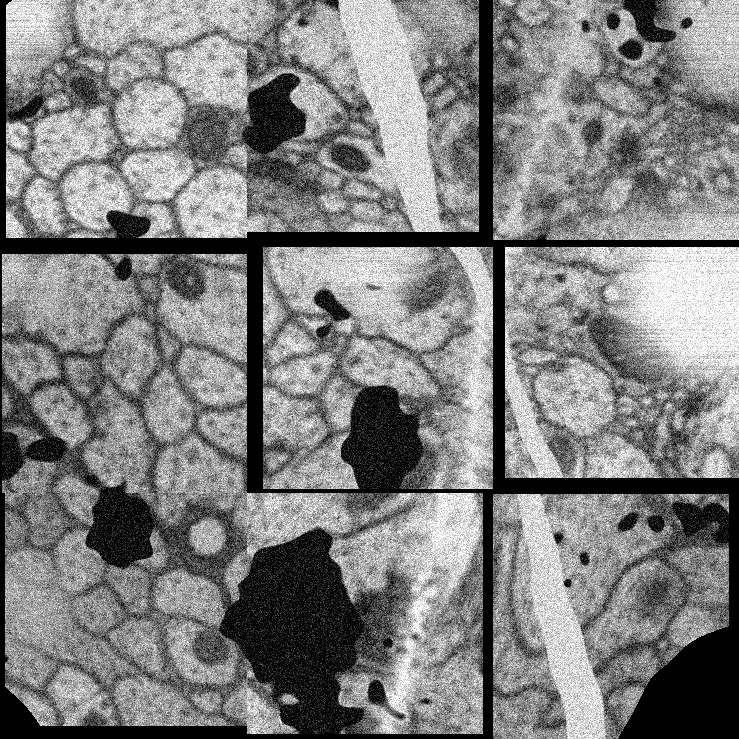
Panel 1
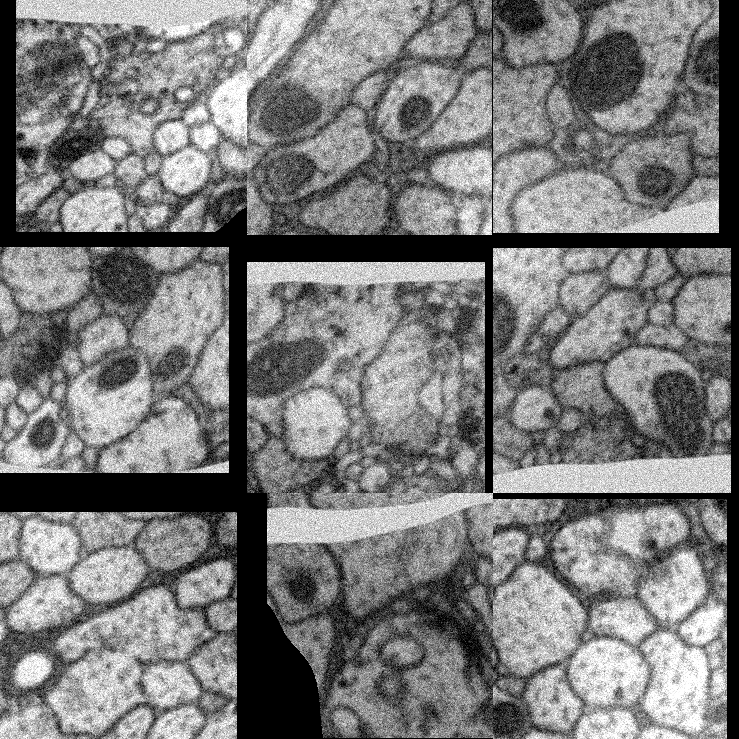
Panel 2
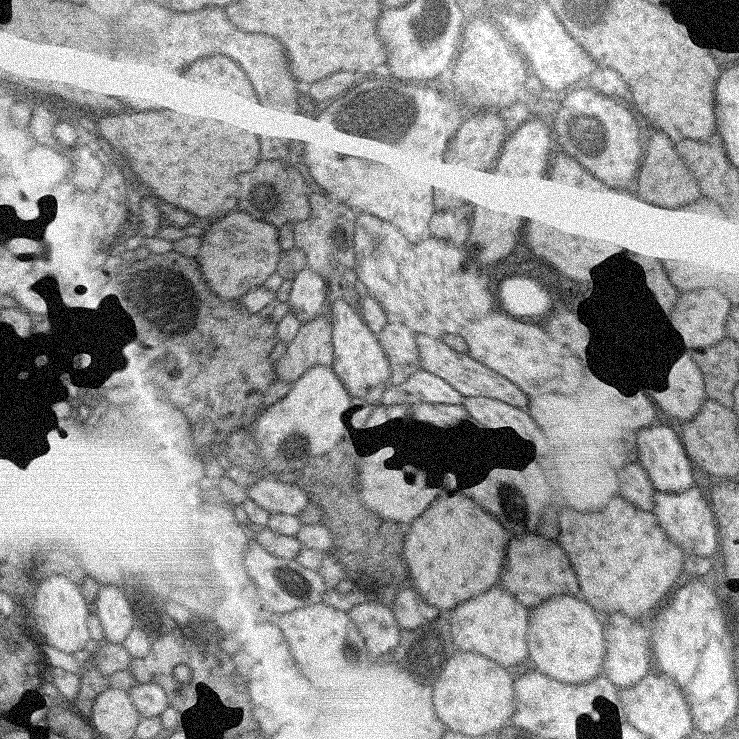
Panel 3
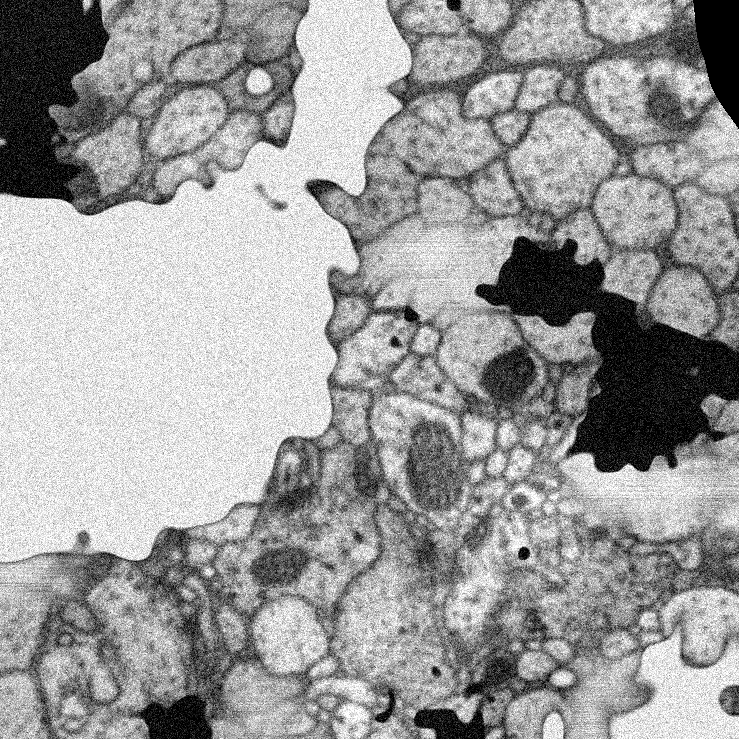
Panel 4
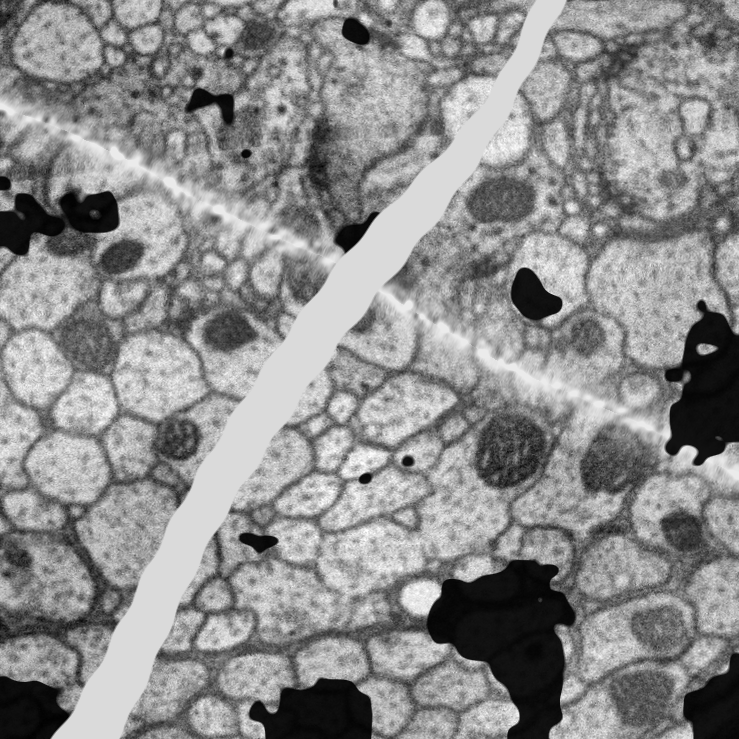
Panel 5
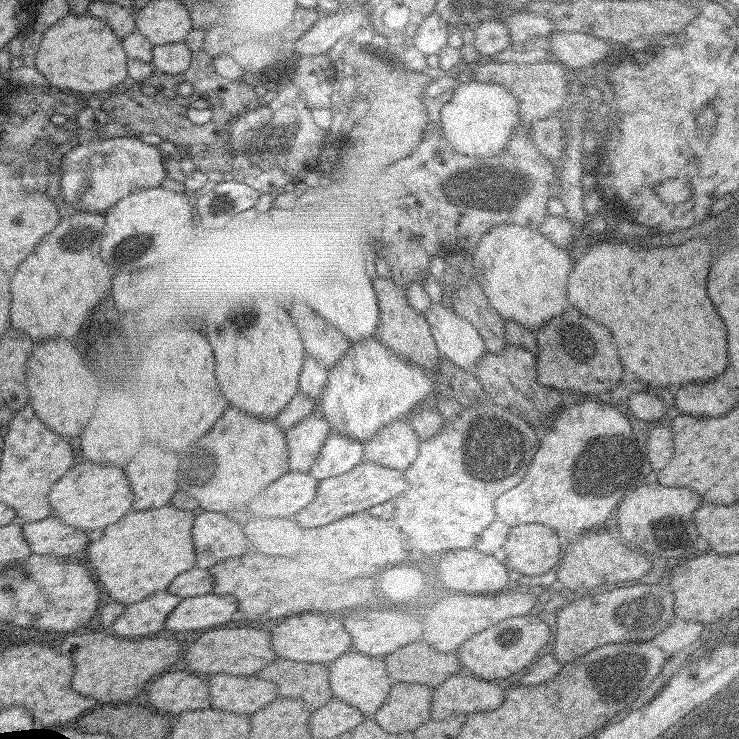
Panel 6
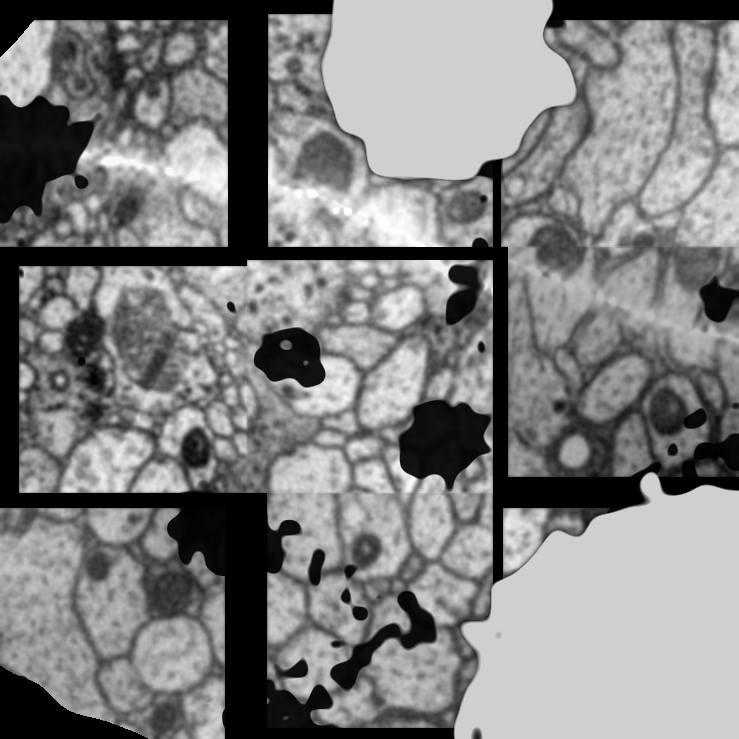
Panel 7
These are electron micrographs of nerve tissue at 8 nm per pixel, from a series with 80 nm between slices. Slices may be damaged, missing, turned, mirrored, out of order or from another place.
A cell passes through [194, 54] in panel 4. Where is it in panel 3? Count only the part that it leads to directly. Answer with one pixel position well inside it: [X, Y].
[663, 180]

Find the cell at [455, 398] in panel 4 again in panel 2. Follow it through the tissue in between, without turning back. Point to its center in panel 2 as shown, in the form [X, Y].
[664, 335]

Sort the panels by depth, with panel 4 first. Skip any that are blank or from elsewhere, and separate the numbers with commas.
4, 5, 6, 2, 1, 3, 7

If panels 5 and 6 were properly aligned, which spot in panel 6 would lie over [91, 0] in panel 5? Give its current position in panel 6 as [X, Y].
[117, 12]

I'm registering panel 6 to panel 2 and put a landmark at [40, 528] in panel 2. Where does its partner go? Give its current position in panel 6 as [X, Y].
[359, 704]

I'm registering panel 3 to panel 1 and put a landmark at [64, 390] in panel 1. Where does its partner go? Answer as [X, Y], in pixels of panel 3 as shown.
[657, 482]

